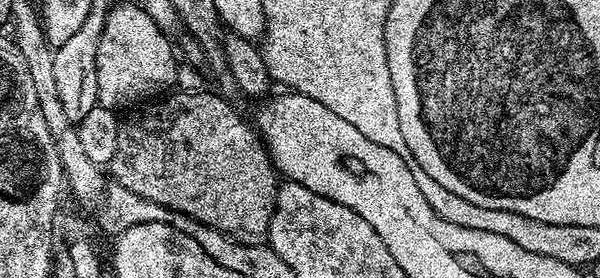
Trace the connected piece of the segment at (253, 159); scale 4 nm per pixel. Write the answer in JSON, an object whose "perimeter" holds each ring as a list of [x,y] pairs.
{"perimeter":[[[209,90],[169,93],[145,105],[141,114],[123,119],[110,178],[139,198],[177,210],[240,242],[259,243],[276,210],[276,168],[259,133],[240,119],[229,99]]]}

